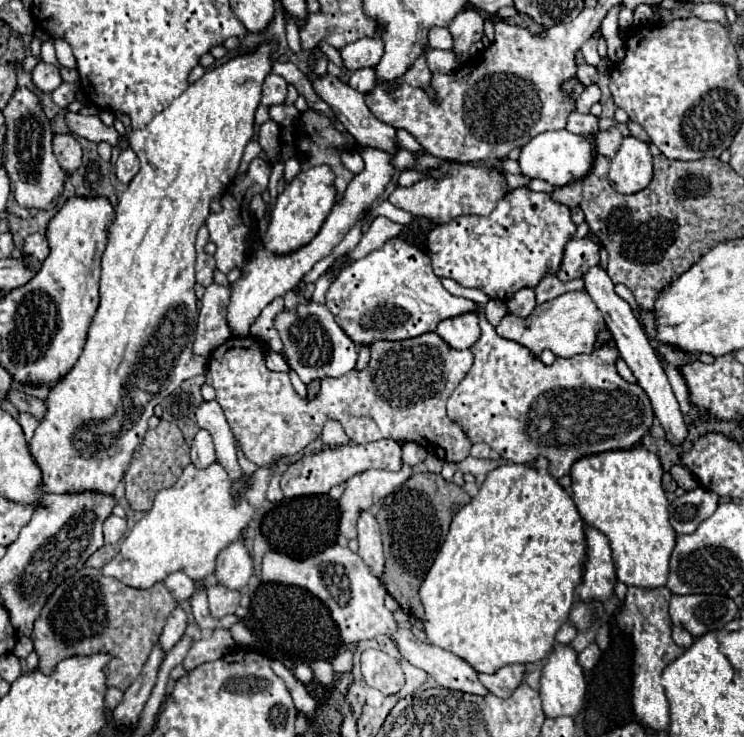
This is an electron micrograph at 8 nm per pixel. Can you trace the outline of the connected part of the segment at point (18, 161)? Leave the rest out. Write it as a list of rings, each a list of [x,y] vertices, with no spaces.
[[[16,89],[4,109],[6,119],[6,161],[4,167],[10,175],[10,185],[20,207],[26,209],[54,209],[60,201],[66,173],[52,153],[52,129],[44,115],[38,97],[28,89]]]

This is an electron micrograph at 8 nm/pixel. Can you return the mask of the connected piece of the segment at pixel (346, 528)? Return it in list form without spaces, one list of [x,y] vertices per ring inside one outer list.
[[[402,463],[400,471],[368,469],[368,471],[362,471],[362,473],[354,475],[352,479],[348,479],[346,491],[344,491],[342,499],[340,499],[340,509],[342,509],[340,533],[346,539],[354,539],[356,537],[358,513],[362,509],[370,509],[372,503],[376,503],[378,499],[392,493],[412,473],[414,473],[414,469],[410,465],[406,465],[406,463]]]

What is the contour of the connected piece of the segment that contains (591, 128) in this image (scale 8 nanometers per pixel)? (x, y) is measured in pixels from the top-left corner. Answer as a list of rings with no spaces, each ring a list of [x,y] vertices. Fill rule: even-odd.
[[[572,111],[568,115],[568,121],[566,121],[566,129],[570,133],[576,133],[576,135],[590,135],[590,133],[596,133],[598,131],[598,117],[594,115],[582,115],[578,111]]]

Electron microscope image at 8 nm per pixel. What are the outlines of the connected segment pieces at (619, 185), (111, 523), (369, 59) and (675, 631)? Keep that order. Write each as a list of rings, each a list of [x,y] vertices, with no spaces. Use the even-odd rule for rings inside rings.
[[[624,137],[616,157],[610,161],[610,185],[618,193],[638,193],[652,181],[652,153],[644,141]]]
[[[110,515],[110,517],[104,521],[104,541],[106,541],[106,543],[116,543],[116,541],[120,541],[124,533],[126,533],[126,519],[124,519],[124,517]]]
[[[380,37],[358,39],[344,49],[340,49],[346,69],[362,69],[362,67],[376,67],[384,55],[384,43]]]
[[[672,627],[672,641],[680,647],[690,647],[692,645],[692,635],[682,627]]]

